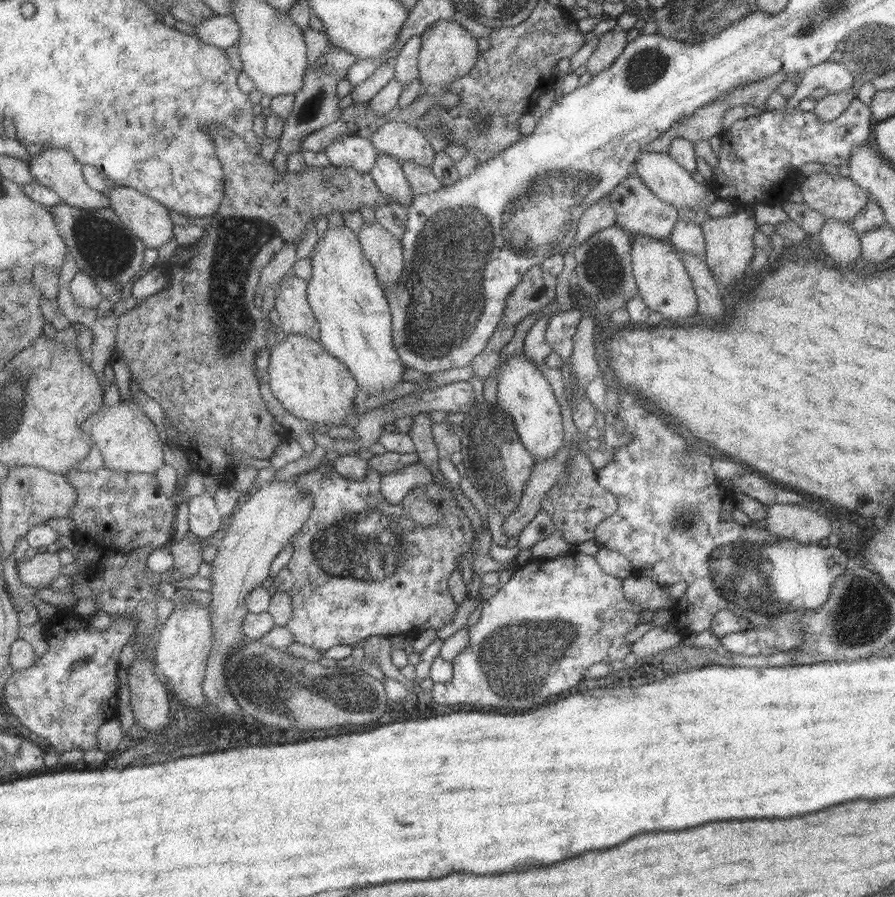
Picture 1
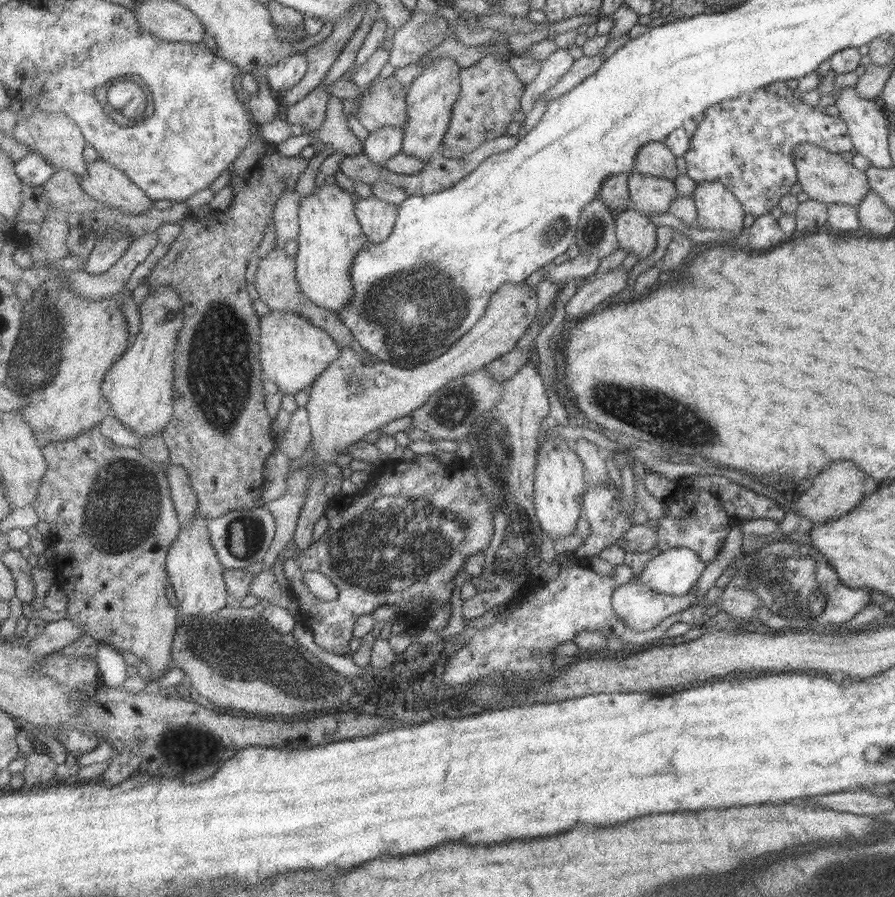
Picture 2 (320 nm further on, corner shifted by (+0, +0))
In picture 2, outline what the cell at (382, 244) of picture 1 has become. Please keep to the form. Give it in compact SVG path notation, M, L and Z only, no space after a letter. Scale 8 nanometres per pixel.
M375 195L371 198L359 198L356 203L356 212L363 232L366 232L368 240L374 243L380 243L390 238L399 211L398 204L381 200Z

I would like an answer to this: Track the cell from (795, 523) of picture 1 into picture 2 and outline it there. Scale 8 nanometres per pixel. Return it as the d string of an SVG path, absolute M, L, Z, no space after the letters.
M835 460L835 464L823 468L815 478L806 483L806 489L800 498L792 504L792 509L797 514L805 516L811 524L833 520L835 516L841 516L849 512L863 494L863 480L865 474L853 466L851 460Z

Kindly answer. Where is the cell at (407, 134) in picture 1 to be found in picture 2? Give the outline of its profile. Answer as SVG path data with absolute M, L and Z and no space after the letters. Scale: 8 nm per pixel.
M393 74L386 79L377 77L367 90L369 92L355 110L361 124L371 133L387 125L395 125L404 130L408 121L408 88L396 81Z

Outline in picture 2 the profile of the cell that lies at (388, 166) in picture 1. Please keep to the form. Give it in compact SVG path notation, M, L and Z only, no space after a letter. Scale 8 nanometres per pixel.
M387 125L374 130L365 141L364 153L376 163L384 165L386 160L402 152L404 130L395 125Z

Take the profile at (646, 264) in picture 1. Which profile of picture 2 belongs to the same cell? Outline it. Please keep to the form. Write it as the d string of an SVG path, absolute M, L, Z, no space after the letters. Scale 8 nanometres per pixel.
M634 208L614 214L614 233L618 247L624 250L626 254L634 254L639 260L650 255L655 248L655 228L656 226L649 221L648 217L637 212Z

